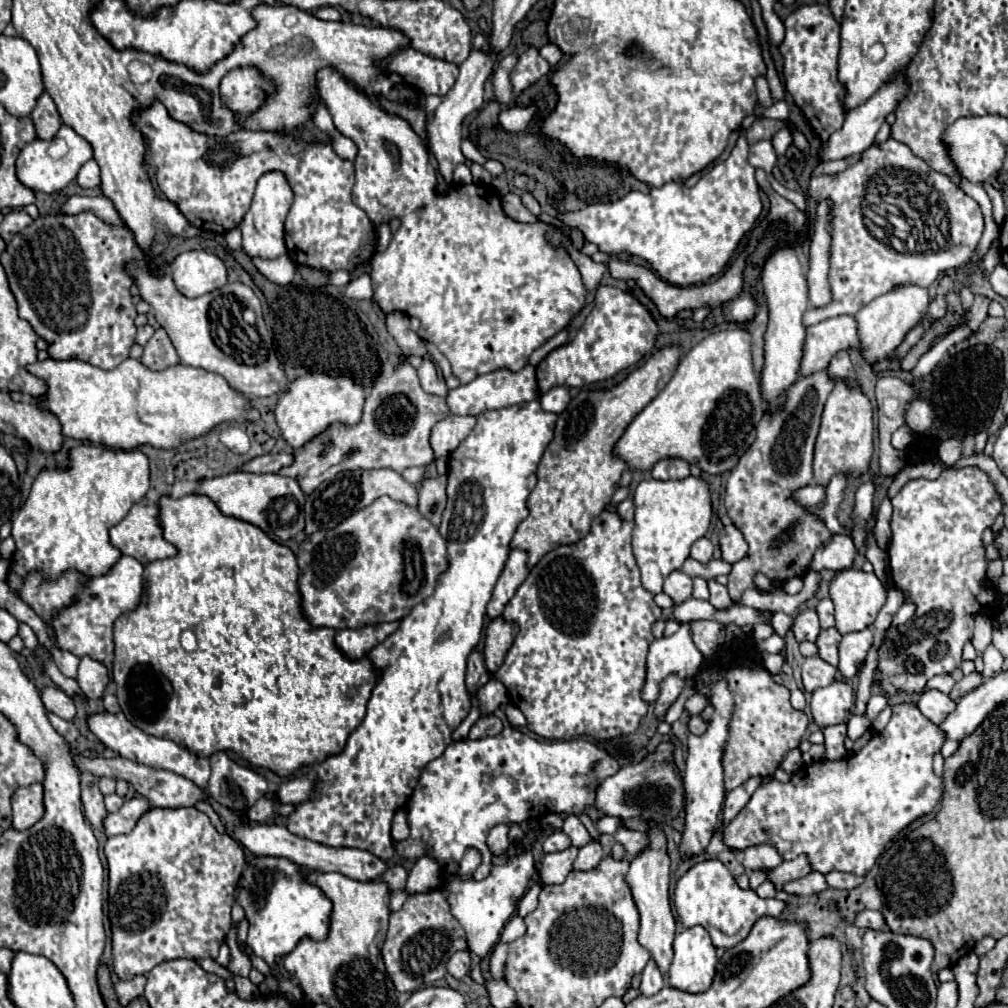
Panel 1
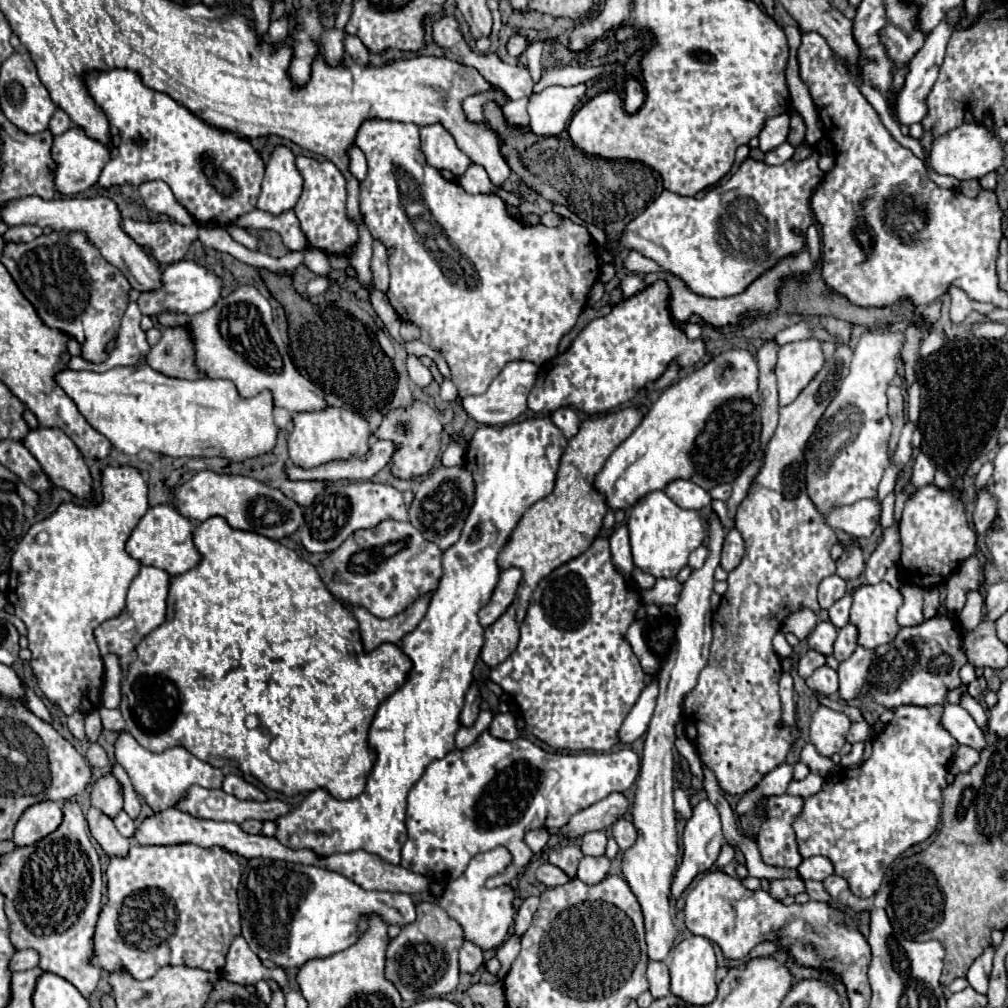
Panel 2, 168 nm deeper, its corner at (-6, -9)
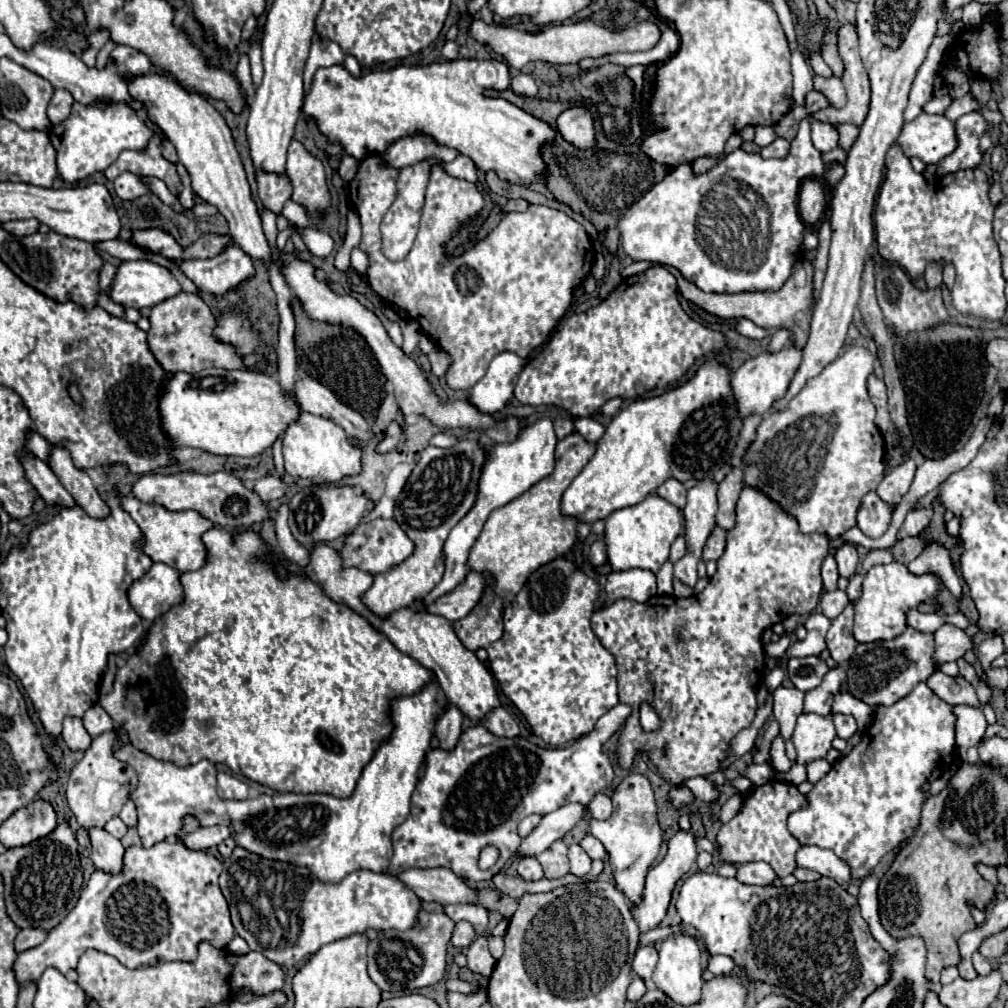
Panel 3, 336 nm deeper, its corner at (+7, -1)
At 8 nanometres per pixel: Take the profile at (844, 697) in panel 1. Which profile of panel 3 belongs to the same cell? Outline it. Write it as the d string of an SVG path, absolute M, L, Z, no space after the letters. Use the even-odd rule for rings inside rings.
M802 713L792 735L792 743L798 753L796 763L808 765L816 759L824 759L826 753L832 749L834 737L836 729L830 715L822 717L816 713Z

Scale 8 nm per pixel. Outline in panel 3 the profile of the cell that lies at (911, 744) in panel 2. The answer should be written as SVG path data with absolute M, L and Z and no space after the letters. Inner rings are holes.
M920 683L908 697L890 707L876 707L872 725L862 733L862 741L840 761L832 765L832 771L820 779L806 795L808 807L788 817L790 833L802 845L818 845L832 849L852 869L852 879L866 877L878 861L896 849L902 841L910 839L918 827L922 803L928 795L930 783L952 765L954 761L954 723L950 703L942 701L926 683Z

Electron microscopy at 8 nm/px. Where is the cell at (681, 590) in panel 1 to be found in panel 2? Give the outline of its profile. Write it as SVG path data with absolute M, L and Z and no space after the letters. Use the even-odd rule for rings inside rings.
M657 579L655 587L649 591L641 591L643 603L655 603L655 605L675 605L677 595L681 595L681 583L677 579Z

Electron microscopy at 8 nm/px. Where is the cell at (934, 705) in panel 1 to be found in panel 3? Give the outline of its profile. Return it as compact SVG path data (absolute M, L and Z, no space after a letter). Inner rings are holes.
M956 705L956 753L962 761L966 761L966 751L980 743L984 731L988 727L982 709L970 705Z

